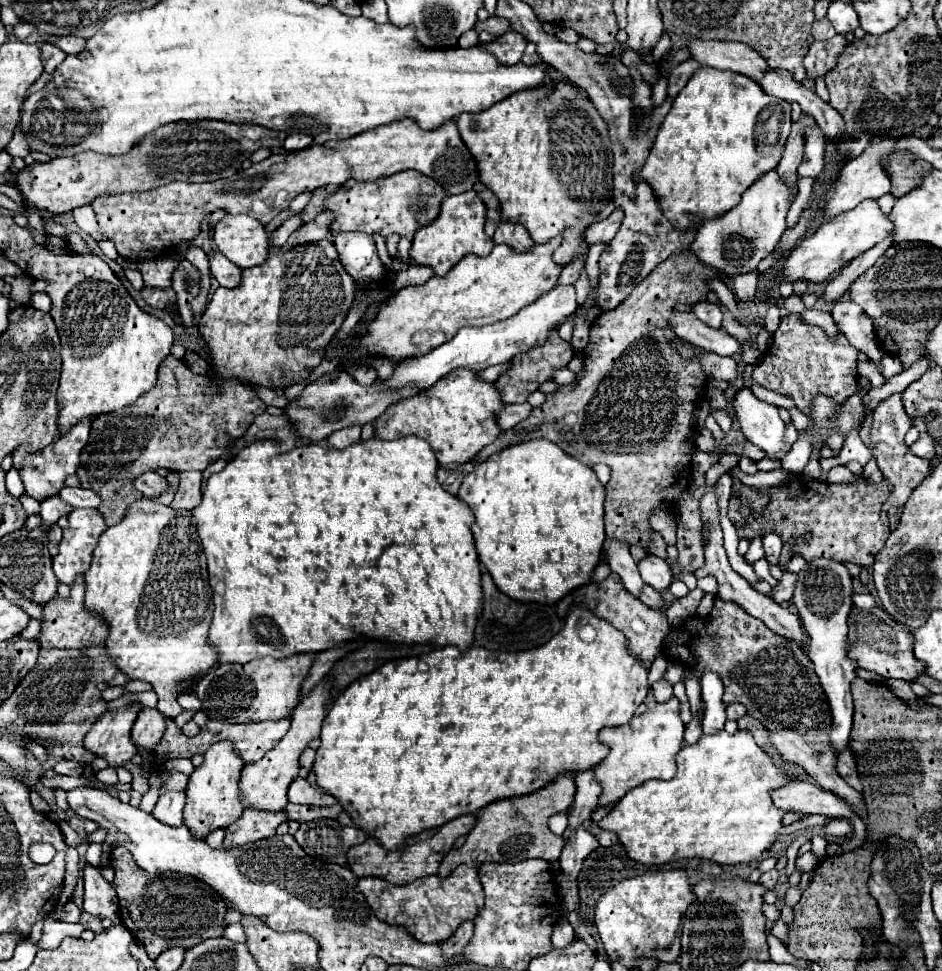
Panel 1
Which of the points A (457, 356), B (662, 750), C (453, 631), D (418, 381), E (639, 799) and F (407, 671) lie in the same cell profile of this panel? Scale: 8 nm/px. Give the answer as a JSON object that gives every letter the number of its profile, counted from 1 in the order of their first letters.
{"A":1,"B":2,"C":3,"D":1,"E":4,"F":5}

